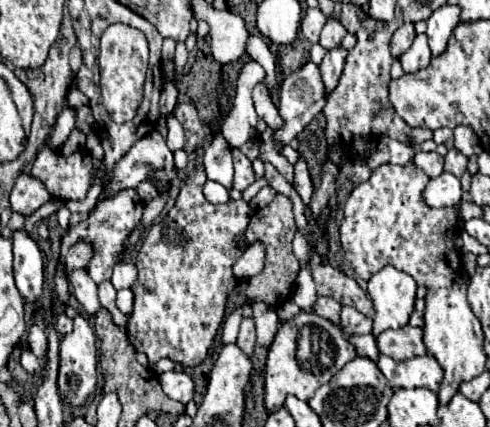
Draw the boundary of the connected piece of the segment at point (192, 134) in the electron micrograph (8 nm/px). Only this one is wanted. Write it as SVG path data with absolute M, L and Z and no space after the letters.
M179 103L175 109L173 109L173 117L183 125L185 129L185 137L187 137L187 143L185 143L185 151L191 153L197 149L197 145L203 143L203 123L195 111L193 105L187 105L187 103Z

